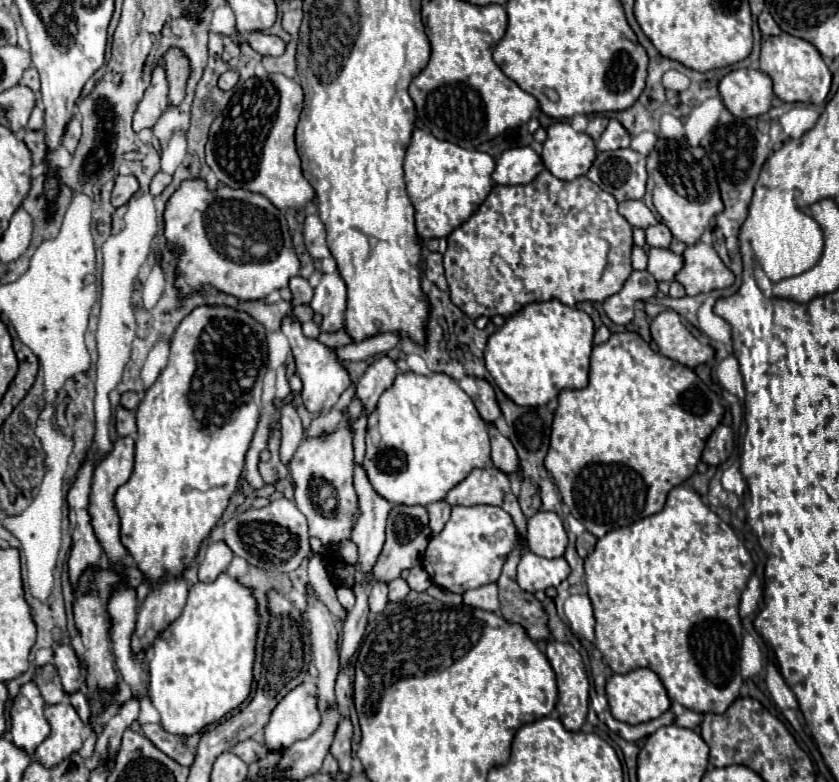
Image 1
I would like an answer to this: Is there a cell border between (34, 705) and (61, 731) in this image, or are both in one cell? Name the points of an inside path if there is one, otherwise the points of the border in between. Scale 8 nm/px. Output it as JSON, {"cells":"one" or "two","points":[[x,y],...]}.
{"cells":"two","points":[[33,756],[36,748],[51,732],[50,723],[44,716],[45,705]]}

